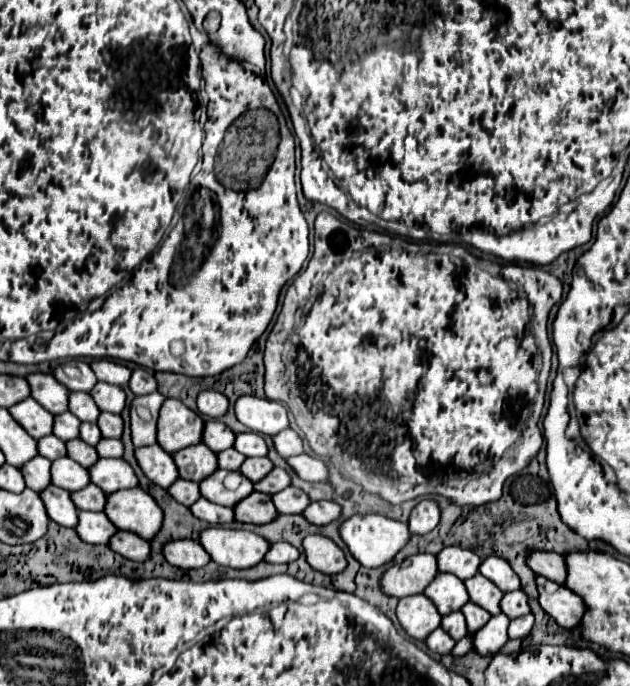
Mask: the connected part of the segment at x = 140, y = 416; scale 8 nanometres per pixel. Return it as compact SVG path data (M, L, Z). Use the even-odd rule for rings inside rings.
M159 392L137 396L131 402L131 434L135 448L157 444L157 418L165 396Z

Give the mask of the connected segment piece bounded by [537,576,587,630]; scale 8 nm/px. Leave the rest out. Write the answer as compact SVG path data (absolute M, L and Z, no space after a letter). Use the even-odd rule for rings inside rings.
M537 576L539 586L539 604L541 608L557 620L559 626L573 630L581 626L581 620L585 616L585 602L581 596L577 596L567 586L555 584L551 580L545 580Z

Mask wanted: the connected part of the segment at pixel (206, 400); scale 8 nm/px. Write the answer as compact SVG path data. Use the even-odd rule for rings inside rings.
M207 390L207 392L201 392L197 396L197 408L201 414L205 414L209 418L223 418L229 410L229 400L221 392ZM203 410L221 410L221 412L203 412Z

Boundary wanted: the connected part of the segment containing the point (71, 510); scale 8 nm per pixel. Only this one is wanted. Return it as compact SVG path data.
M49 486L45 492L41 492L41 500L45 500L45 508L49 512L49 518L65 528L75 528L79 522L79 510L71 500L71 494L63 488Z

